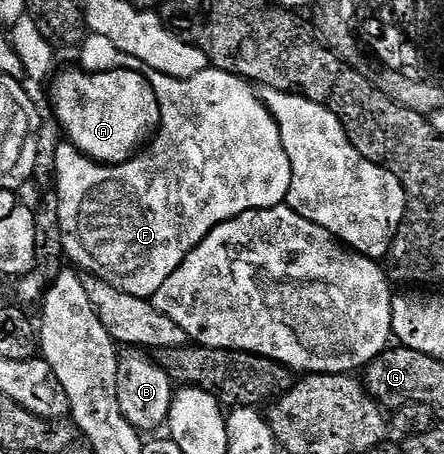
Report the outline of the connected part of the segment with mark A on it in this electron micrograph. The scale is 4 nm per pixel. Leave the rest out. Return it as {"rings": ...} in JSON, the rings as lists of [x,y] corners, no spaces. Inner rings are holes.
{"rings":[[[72,66],[50,81],[51,108],[66,139],[76,150],[100,164],[123,164],[159,131],[159,103],[143,72],[128,68],[85,72]]]}

